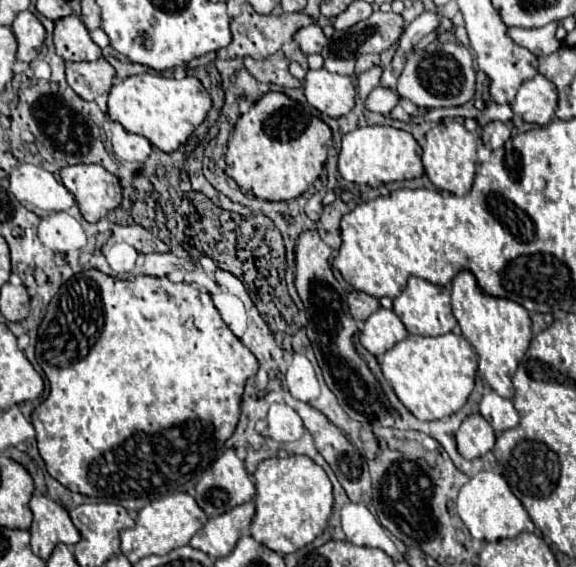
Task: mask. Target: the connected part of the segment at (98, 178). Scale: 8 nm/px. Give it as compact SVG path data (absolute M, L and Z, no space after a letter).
M75 164L61 170L65 188L75 196L87 222L97 222L121 204L121 182L99 164Z

